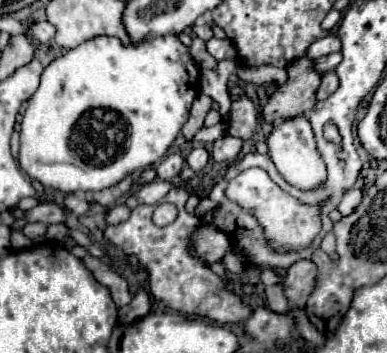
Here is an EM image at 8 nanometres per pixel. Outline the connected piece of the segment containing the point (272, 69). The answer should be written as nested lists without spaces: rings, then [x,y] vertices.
[[[273,65],[257,68],[239,66],[237,76],[244,82],[252,82],[265,88],[282,85],[288,79],[287,67],[278,68]]]

